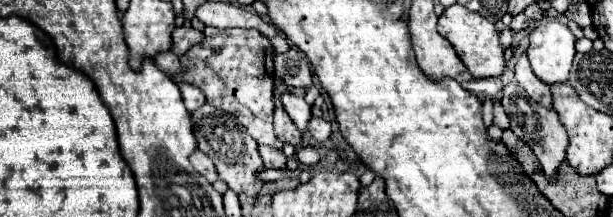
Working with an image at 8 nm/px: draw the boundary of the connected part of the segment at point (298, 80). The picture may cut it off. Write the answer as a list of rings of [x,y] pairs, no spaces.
[[[291,48],[285,54],[275,54],[275,76],[283,78],[293,88],[309,88],[313,84],[309,60],[297,48]]]

